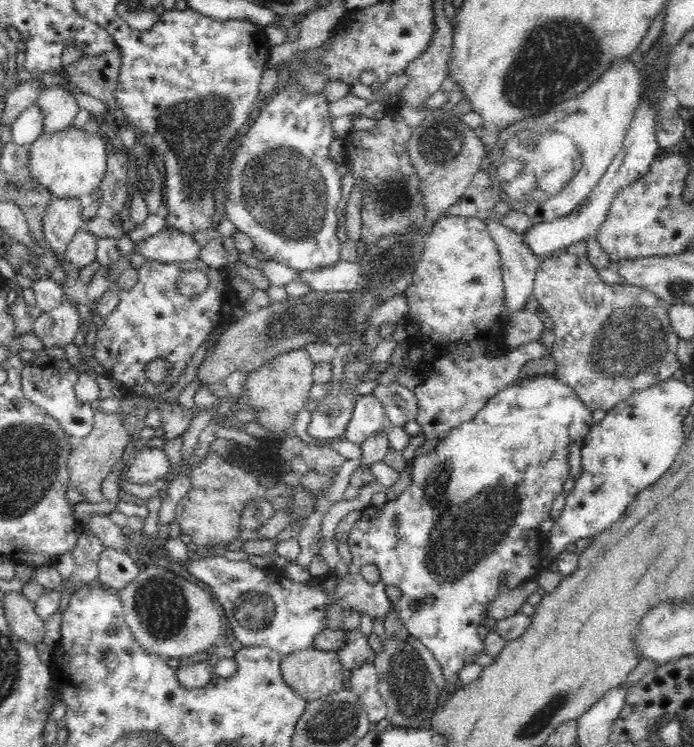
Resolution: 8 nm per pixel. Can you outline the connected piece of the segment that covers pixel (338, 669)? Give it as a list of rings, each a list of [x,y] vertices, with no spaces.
[[[313,646],[283,655],[281,658],[281,671],[286,685],[306,703],[344,689],[344,679],[347,675],[337,651],[322,651]]]

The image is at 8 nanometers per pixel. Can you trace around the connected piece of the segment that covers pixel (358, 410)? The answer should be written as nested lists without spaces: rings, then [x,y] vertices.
[[[372,393],[360,395],[348,421],[345,437],[361,445],[376,432],[388,432],[392,428],[383,404]]]

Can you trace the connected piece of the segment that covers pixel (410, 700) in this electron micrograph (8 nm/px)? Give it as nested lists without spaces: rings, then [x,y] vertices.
[[[373,618],[373,633],[384,642],[382,652],[374,653],[372,663],[379,679],[379,694],[387,707],[386,719],[393,727],[430,729],[430,720],[441,702],[443,693],[438,690],[414,647],[407,641],[388,636],[382,619]]]

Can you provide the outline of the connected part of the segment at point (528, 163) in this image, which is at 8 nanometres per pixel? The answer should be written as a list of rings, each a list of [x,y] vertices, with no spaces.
[[[628,57],[615,60],[599,79],[575,98],[560,104],[556,114],[532,116],[524,122],[514,122],[497,132],[497,141],[488,155],[488,171],[494,174],[494,182],[502,190],[502,198],[510,209],[524,212],[532,218],[533,225],[552,222],[572,214],[599,183],[623,142],[632,124],[642,93],[642,72]]]

